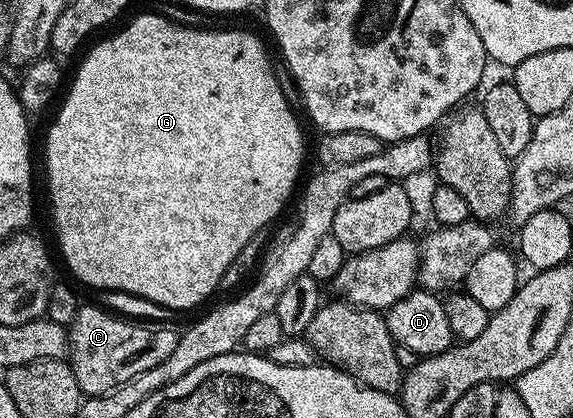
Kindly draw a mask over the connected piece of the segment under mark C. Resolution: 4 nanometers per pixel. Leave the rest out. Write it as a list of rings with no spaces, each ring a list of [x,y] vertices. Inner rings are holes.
[[[84,303],[77,307],[67,330],[67,359],[85,397],[104,396],[122,386],[122,382],[130,382],[134,374],[142,374],[142,370],[151,370],[158,362],[166,362],[174,351],[178,335],[177,329],[167,328],[164,324],[135,324],[96,304]]]

